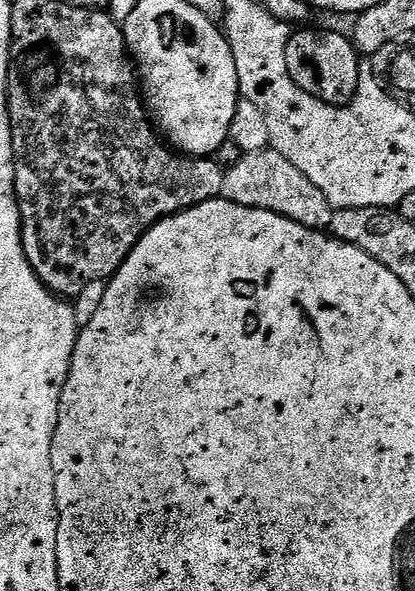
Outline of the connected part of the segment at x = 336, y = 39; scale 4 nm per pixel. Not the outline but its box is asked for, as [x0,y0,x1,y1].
[292,30,360,105]

